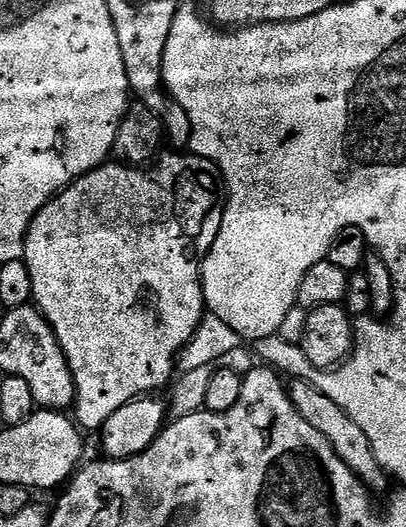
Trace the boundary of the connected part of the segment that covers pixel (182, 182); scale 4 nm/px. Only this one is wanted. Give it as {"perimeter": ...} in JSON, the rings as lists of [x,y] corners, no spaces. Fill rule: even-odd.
{"perimeter":[[[192,153],[184,154],[162,154],[148,169],[126,167],[125,164],[116,161],[106,162],[91,173],[76,179],[70,187],[59,192],[51,202],[43,205],[43,209],[39,209],[39,213],[29,226],[29,232],[25,238],[23,261],[27,265],[27,273],[31,273],[33,303],[51,325],[69,362],[77,390],[77,400],[73,402],[71,411],[82,432],[100,432],[107,417],[111,417],[115,409],[123,409],[123,405],[132,403],[135,399],[148,396],[150,393],[157,393],[160,387],[167,386],[168,388],[171,383],[169,378],[172,377],[173,371],[178,370],[178,355],[192,341],[193,334],[199,329],[202,319],[207,315],[203,264],[211,245],[215,245],[215,237],[223,225],[227,188],[221,177],[221,170],[211,161]]]}

